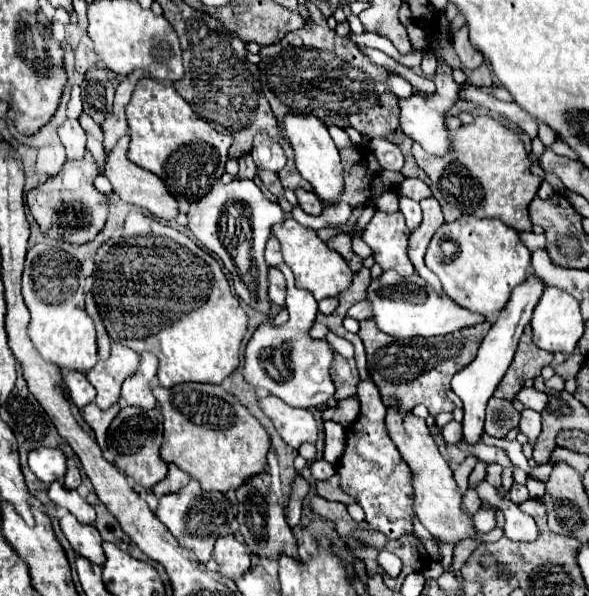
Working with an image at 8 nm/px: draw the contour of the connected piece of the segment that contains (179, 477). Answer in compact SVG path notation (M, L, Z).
M168 465L168 475L166 475L166 479L160 481L152 491L154 491L154 495L162 497L162 495L166 495L166 493L176 493L176 491L180 491L184 485L188 485L188 481L190 481L190 475L188 475L188 473L180 471L176 465Z

